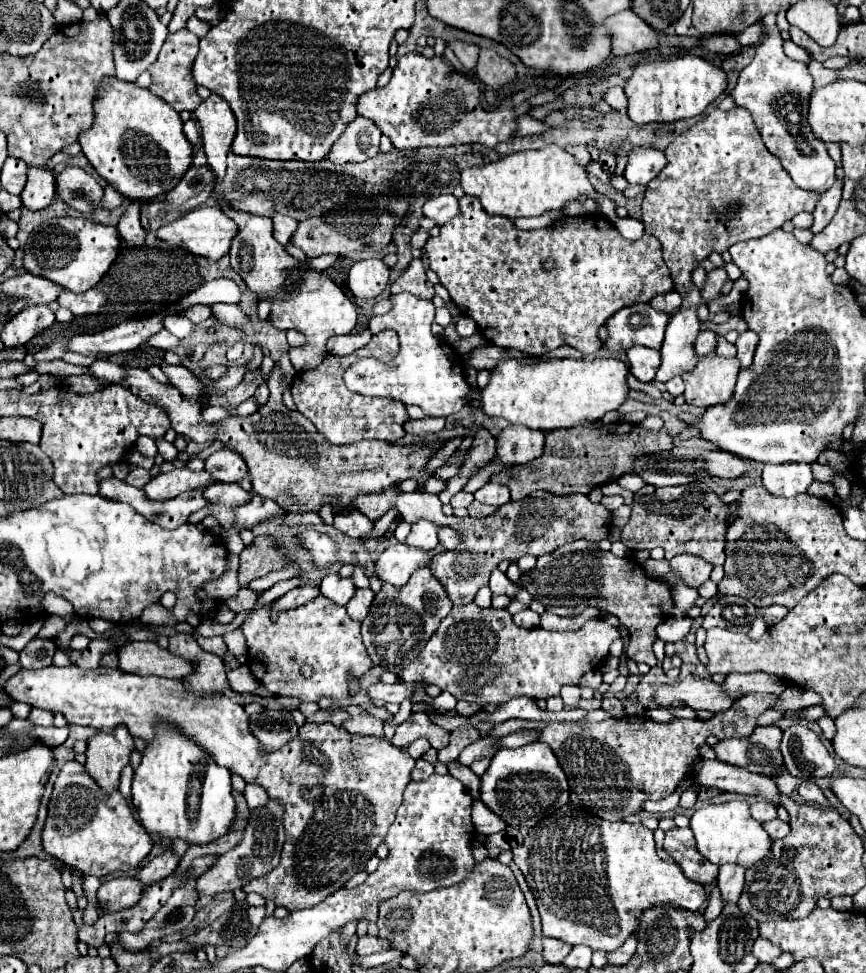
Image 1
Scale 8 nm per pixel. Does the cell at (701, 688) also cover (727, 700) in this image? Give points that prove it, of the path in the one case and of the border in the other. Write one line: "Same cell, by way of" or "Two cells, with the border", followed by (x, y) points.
Same cell, by way of (724, 698)

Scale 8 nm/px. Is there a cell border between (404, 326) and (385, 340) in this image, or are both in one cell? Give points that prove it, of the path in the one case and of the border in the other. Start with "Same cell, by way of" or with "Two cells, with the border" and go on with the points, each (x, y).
Two cells, with the border (373, 334), (378, 334), (380, 331), (388, 329), (396, 331), (399, 337), (400, 351), (388, 364), (381, 363), (377, 359), (364, 358)

